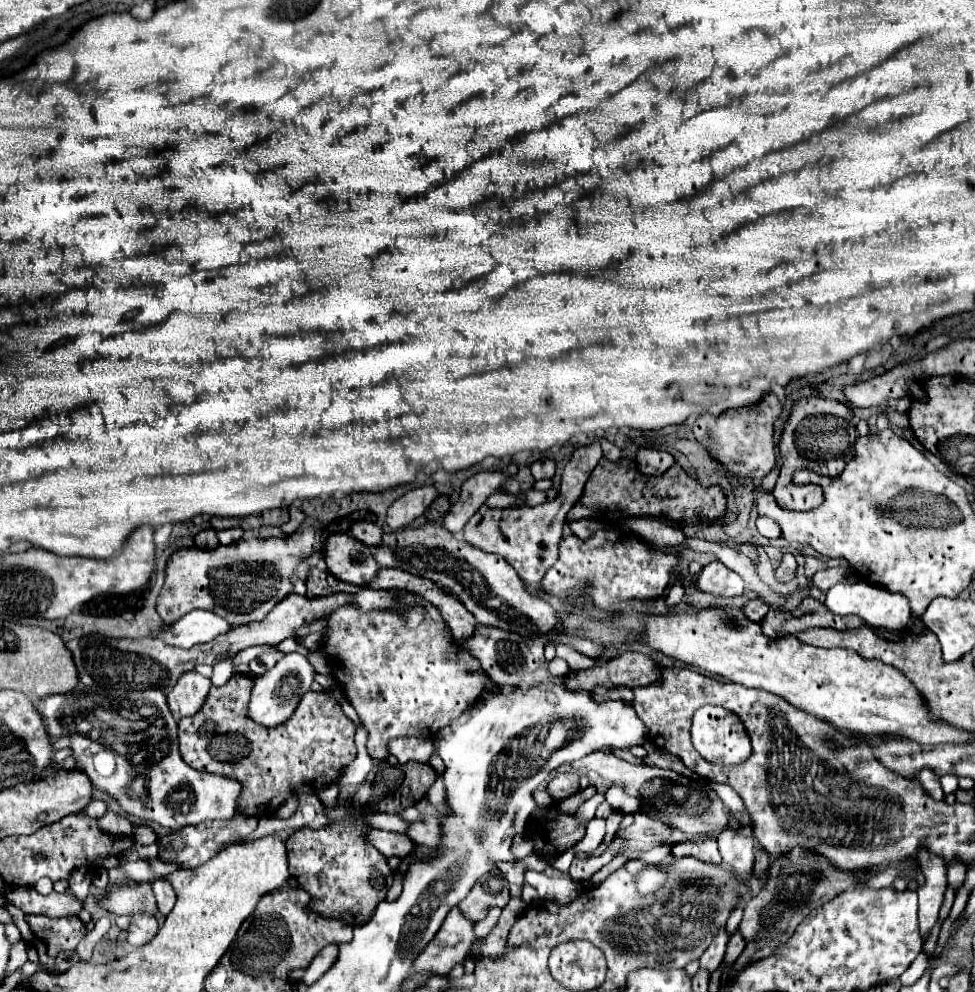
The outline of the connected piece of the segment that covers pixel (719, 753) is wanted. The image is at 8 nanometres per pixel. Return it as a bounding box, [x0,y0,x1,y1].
[692,705,752,765]

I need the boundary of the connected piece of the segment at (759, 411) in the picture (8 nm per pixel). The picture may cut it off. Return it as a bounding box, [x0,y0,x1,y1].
[694,395,782,479]

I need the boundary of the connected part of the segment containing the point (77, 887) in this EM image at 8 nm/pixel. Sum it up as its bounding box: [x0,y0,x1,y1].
[68,869,92,901]

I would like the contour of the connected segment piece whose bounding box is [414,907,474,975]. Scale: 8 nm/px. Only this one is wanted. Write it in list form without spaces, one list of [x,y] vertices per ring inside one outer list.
[[[454,907],[442,923],[442,931],[424,947],[422,955],[414,961],[414,971],[432,971],[436,975],[448,975],[448,971],[462,963],[474,943],[474,923],[462,917],[460,909]]]

